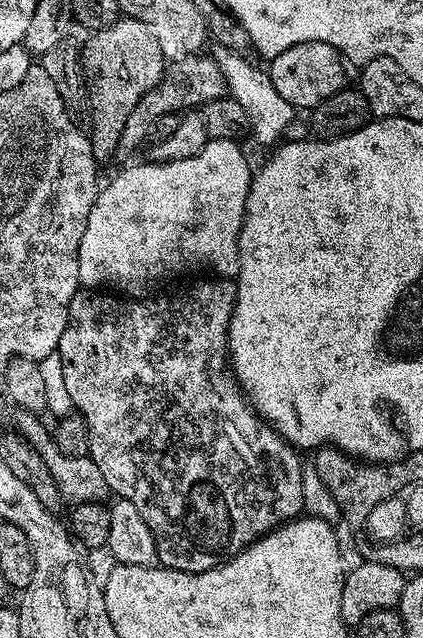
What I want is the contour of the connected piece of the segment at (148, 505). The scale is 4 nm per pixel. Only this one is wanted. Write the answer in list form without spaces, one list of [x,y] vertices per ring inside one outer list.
[[[204,277],[201,283],[196,283],[193,287],[188,287],[185,291],[180,291],[177,295],[160,295],[153,303],[140,303],[136,297],[121,297],[116,293],[105,293],[100,289],[81,289],[76,292],[76,296],[70,301],[70,309],[68,310],[68,324],[66,329],[62,329],[62,341],[58,348],[58,354],[62,361],[62,377],[66,377],[66,389],[70,393],[70,401],[73,408],[86,421],[88,432],[90,433],[90,449],[88,455],[94,461],[94,465],[98,465],[98,470],[102,472],[102,477],[106,477],[106,485],[109,492],[113,496],[130,501],[134,505],[134,509],[138,509],[138,513],[142,513],[142,521],[146,521],[146,525],[150,525],[150,533],[154,533],[154,545],[156,546],[156,557],[159,566],[169,567],[175,571],[188,571],[191,575],[197,575],[203,571],[214,569],[220,563],[226,563],[232,559],[239,551],[244,551],[250,544],[255,543],[257,539],[282,526],[283,523],[289,523],[292,519],[297,518],[303,512],[304,502],[302,501],[302,473],[304,467],[300,463],[301,452],[293,447],[291,443],[285,441],[270,424],[260,418],[256,413],[255,407],[248,402],[245,394],[240,389],[239,383],[236,382],[236,376],[230,367],[230,356],[228,353],[228,326],[232,320],[232,310],[236,307],[236,284],[228,277]]]

